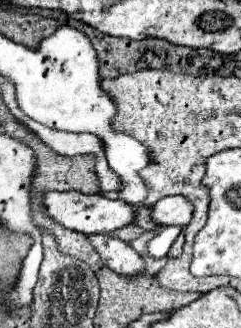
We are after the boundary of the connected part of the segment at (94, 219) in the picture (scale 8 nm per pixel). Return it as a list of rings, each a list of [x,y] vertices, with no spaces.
[[[50,192],[44,198],[44,208],[48,216],[52,216],[62,226],[82,232],[82,234],[110,234],[114,230],[120,230],[128,224],[134,224],[136,220],[136,208],[124,200],[108,200],[100,194],[82,194],[82,192]]]

